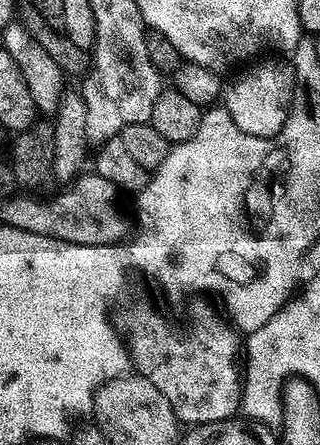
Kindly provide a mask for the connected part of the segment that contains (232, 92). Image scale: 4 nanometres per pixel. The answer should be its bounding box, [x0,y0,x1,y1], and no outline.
[225,59,297,137]

